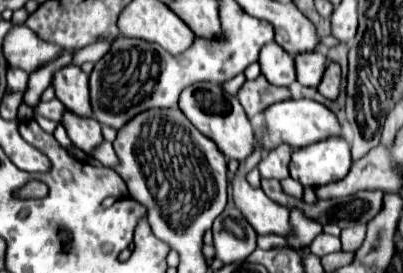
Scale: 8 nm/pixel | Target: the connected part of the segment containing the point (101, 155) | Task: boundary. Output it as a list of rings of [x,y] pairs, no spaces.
[[[103,140],[103,144],[99,146],[99,152],[95,152],[95,156],[93,156],[95,160],[99,160],[103,166],[107,166],[107,168],[111,168],[111,166],[115,166],[117,164],[117,156],[115,156],[115,150],[113,150],[113,146],[111,146],[111,142],[107,142],[107,140]]]

